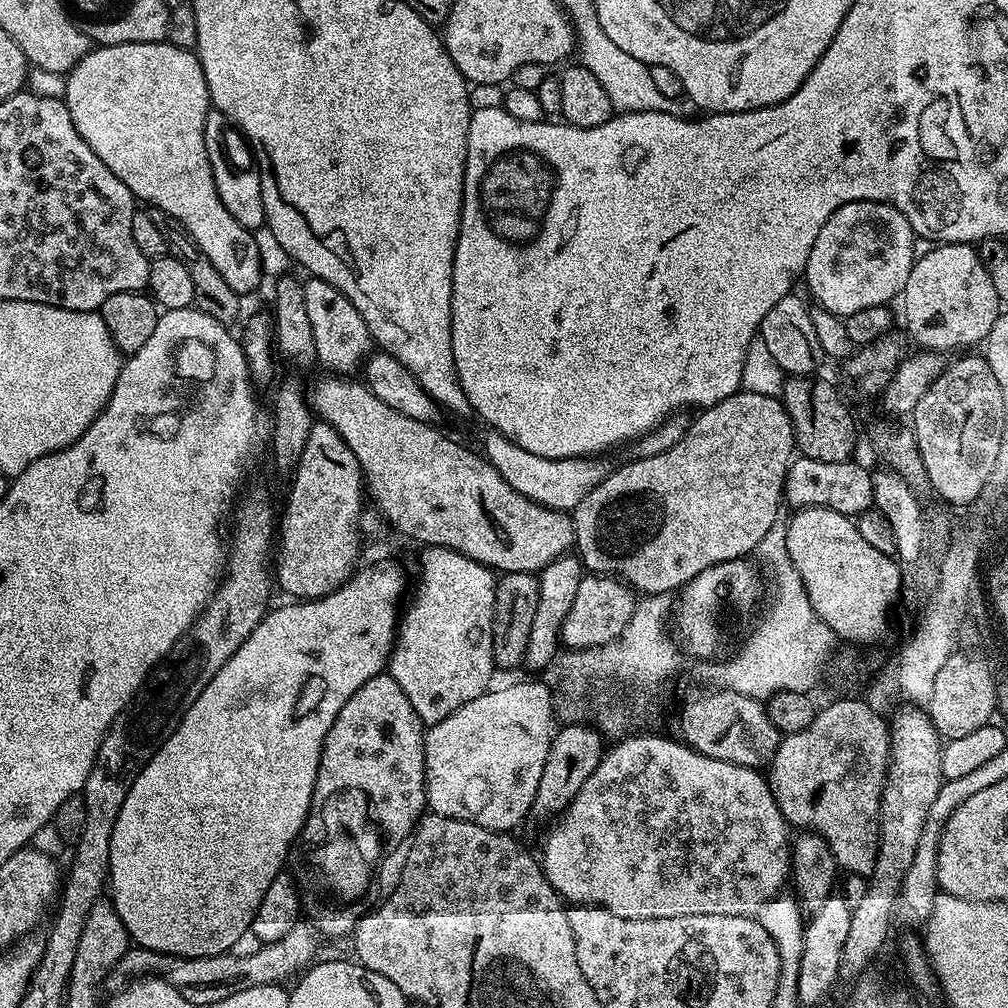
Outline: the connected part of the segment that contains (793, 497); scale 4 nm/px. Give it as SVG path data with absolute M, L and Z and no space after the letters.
M805 456L793 459L784 475L783 499L793 504L793 509L828 507L844 516L857 517L872 503L872 472L851 459L840 462L818 462Z

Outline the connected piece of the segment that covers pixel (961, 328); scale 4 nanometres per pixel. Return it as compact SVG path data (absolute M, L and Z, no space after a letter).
M939 244L926 254L913 261L906 286L902 293L904 300L904 318L908 328L909 339L919 349L927 351L950 352L954 348L972 346L985 341L994 322L1002 311L1002 305L996 294L989 267L976 254L971 244Z

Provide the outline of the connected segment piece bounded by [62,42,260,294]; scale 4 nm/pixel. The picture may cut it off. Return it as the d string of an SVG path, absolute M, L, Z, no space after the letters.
M167 42L96 46L77 62L71 72L67 73L66 79L68 85L62 99L68 105L70 118L74 118L74 126L80 137L86 142L86 146L90 146L90 150L94 150L94 154L98 158L102 158L102 162L106 162L106 166L110 166L112 173L132 191L133 197L137 201L145 200L146 203L153 204L153 206L148 205L153 209L161 208L166 215L173 216L192 235L191 243L199 248L203 256L212 263L214 270L218 270L218 274L222 274L222 278L226 278L226 286L230 286L230 290L234 290L238 294L254 291L260 284L260 248L256 245L255 238L252 237L255 235L249 229L238 226L238 222L234 222L234 218L230 218L230 210L226 210L226 206L222 206L222 198L218 198L218 190L214 186L214 174L210 166L210 158L206 154L206 142L204 141L204 127L206 126L206 114L210 111L210 101L204 71L195 51L179 48Z

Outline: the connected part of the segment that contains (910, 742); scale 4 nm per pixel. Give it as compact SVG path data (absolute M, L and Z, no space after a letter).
M904 706L901 712L890 716L888 733L888 772L880 790L880 817L878 818L878 854L874 870L867 877L867 888L862 902L852 908L850 930L842 946L840 980L855 982L865 975L864 967L879 954L888 926L894 920L894 905L898 900L900 883L904 880L910 862L918 848L925 818L942 783L940 750L942 737L936 733L932 719L919 707Z

